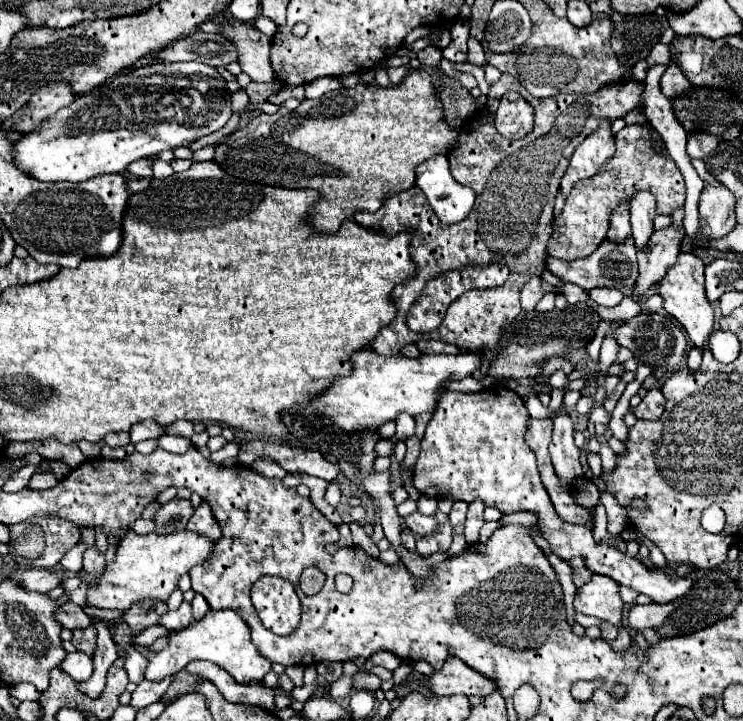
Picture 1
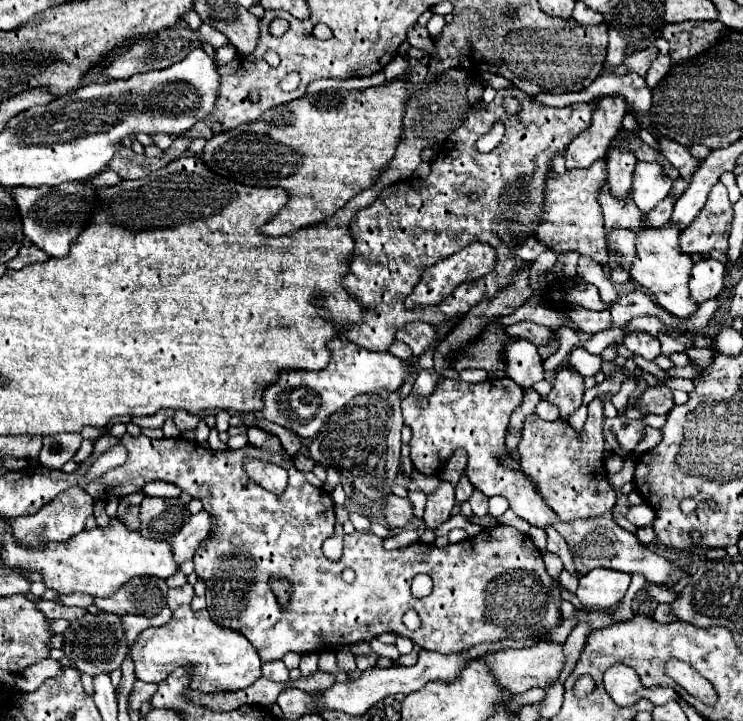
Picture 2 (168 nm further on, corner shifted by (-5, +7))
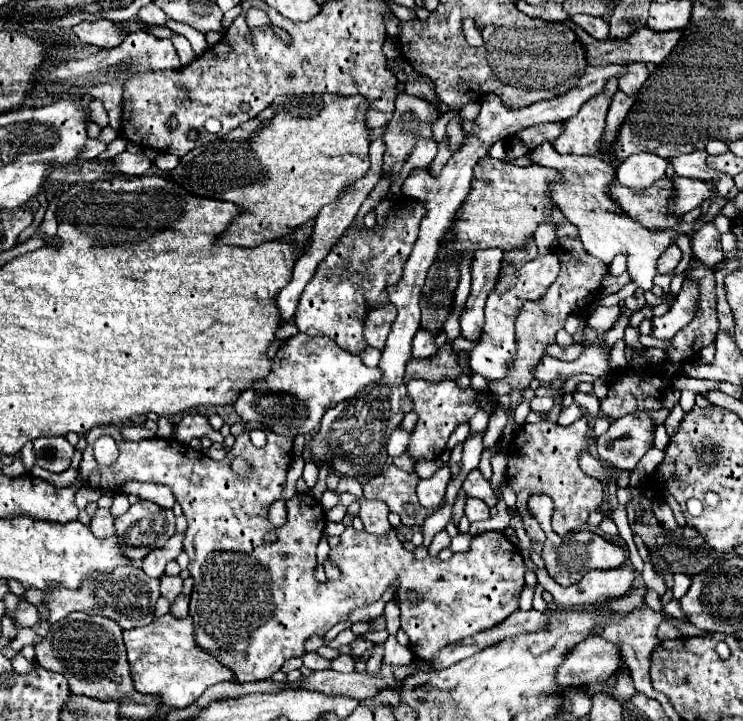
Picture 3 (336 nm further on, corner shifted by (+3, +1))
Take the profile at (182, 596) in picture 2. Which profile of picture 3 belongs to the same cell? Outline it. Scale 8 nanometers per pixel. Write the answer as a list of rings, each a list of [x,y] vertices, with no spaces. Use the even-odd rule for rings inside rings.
[[[176,575],[176,577],[162,577],[160,581],[160,595],[164,599],[168,599],[168,603],[174,603],[178,597],[180,597],[180,591],[182,591],[182,579]]]

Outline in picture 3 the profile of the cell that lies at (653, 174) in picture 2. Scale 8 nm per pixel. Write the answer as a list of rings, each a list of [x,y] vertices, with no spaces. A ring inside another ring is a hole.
[[[636,153],[626,157],[616,169],[616,179],[630,191],[648,191],[666,173],[668,161],[652,153]]]

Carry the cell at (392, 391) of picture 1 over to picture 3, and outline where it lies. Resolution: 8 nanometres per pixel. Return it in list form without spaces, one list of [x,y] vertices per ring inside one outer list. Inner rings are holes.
[[[298,333],[278,351],[270,375],[244,391],[234,409],[244,421],[260,421],[264,427],[280,435],[306,435],[318,429],[324,411],[350,399],[368,383],[376,383],[380,379],[382,371],[378,367],[364,365],[360,355],[340,349],[332,339]]]

